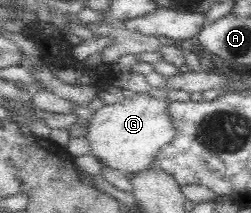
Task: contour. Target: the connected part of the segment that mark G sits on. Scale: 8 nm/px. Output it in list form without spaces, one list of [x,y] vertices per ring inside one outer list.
[[[133,93],[122,101],[104,104],[88,120],[85,138],[92,146],[92,152],[104,165],[123,174],[136,174],[153,165],[155,155],[168,146],[177,129],[171,120],[168,108],[172,100],[167,96],[156,97],[149,93]]]

